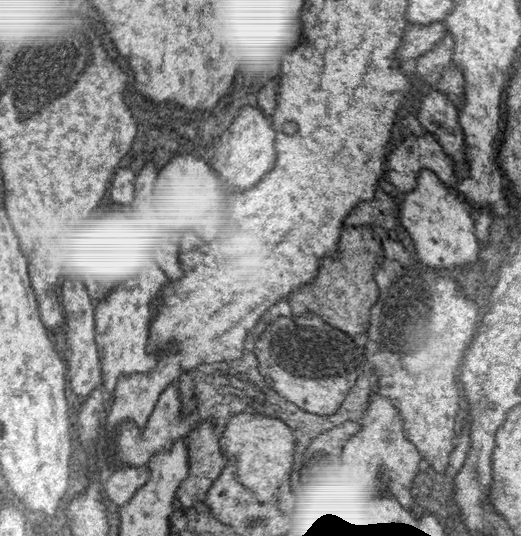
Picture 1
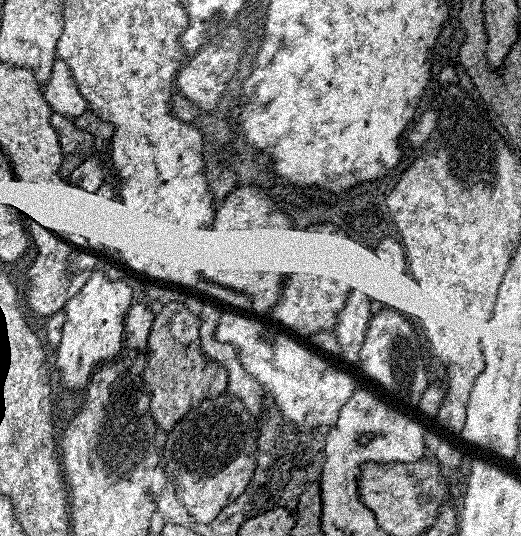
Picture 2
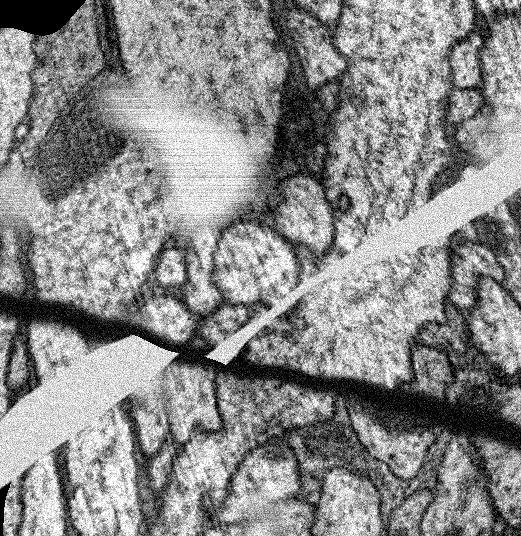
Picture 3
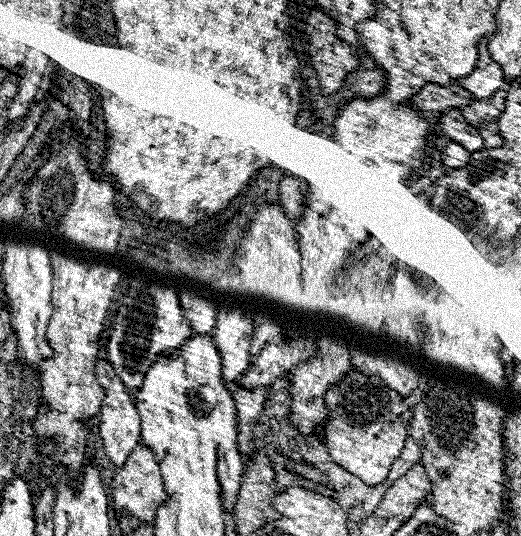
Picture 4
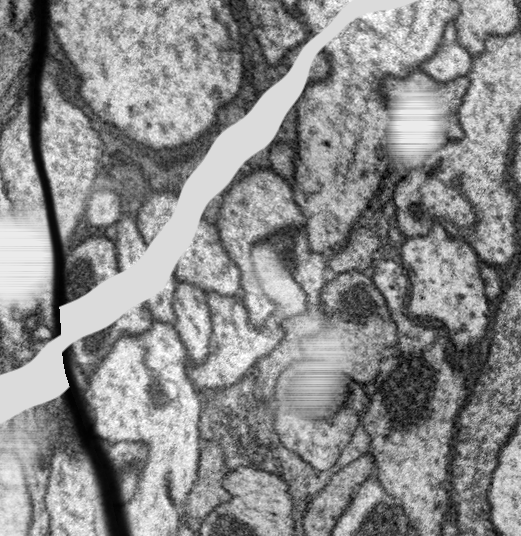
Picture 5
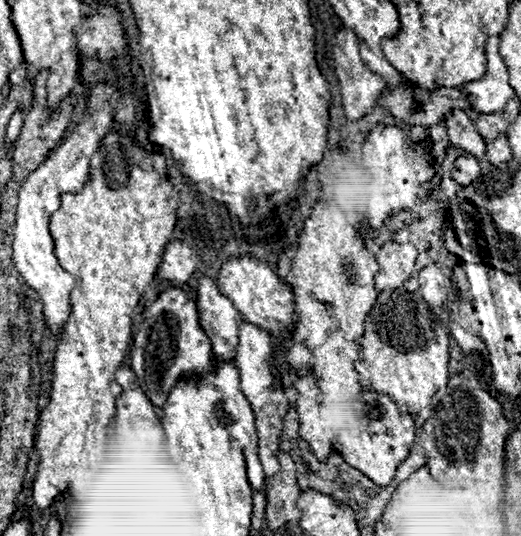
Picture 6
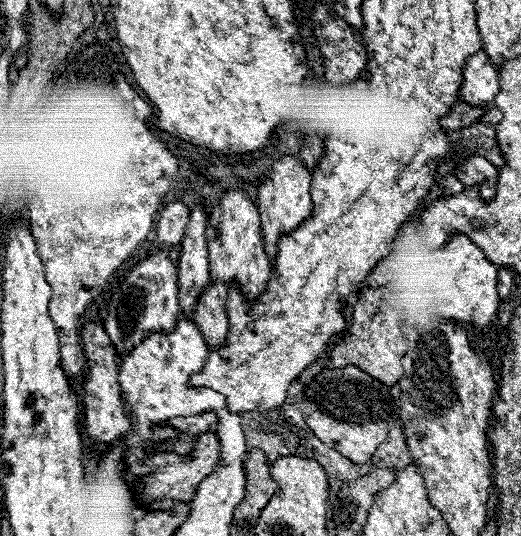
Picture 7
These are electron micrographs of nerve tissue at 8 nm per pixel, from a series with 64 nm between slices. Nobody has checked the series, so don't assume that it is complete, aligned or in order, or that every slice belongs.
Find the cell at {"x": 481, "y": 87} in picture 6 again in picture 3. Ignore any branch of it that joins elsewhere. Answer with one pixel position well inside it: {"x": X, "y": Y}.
{"x": 465, "y": 58}

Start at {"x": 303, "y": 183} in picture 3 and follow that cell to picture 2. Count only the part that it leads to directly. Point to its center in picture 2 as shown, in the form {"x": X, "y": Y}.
{"x": 244, "y": 223}

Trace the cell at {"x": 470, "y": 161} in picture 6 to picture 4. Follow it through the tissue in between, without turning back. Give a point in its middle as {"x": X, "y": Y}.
{"x": 455, "y": 156}

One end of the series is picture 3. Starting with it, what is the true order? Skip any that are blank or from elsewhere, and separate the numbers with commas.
3, 1, 7, 2, 5, 4, 6

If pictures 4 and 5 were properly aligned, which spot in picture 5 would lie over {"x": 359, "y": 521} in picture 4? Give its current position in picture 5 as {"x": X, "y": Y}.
{"x": 306, "y": 506}

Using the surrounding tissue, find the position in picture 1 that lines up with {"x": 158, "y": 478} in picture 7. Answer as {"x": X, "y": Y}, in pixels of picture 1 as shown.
{"x": 119, "y": 442}

